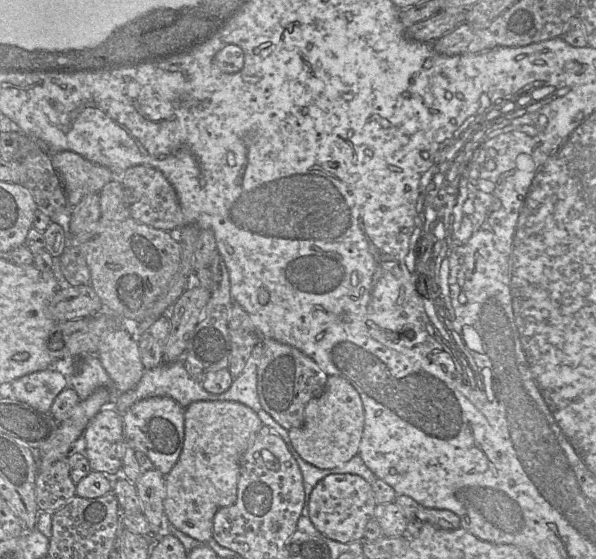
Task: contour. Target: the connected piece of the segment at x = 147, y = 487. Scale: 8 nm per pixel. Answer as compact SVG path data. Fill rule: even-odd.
M155 468L143 472L135 483L142 513L150 525L160 528L164 515L165 477Z

